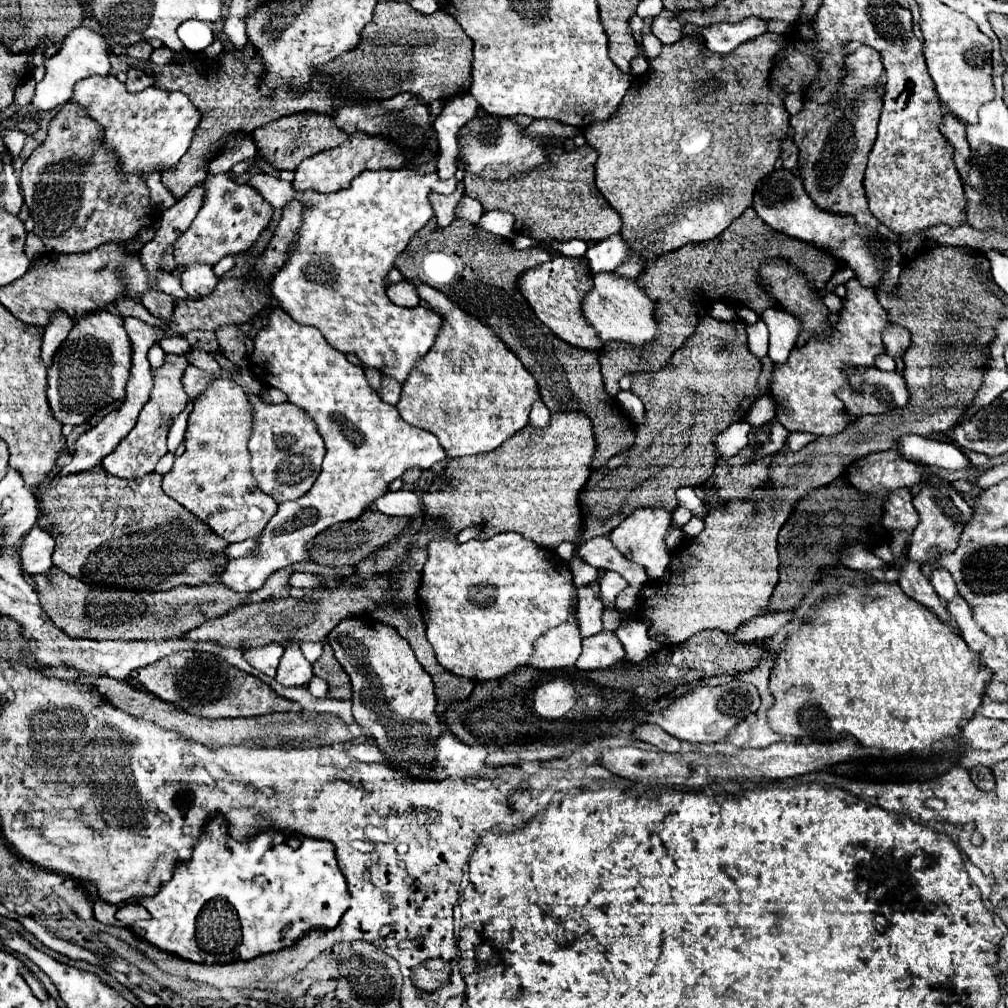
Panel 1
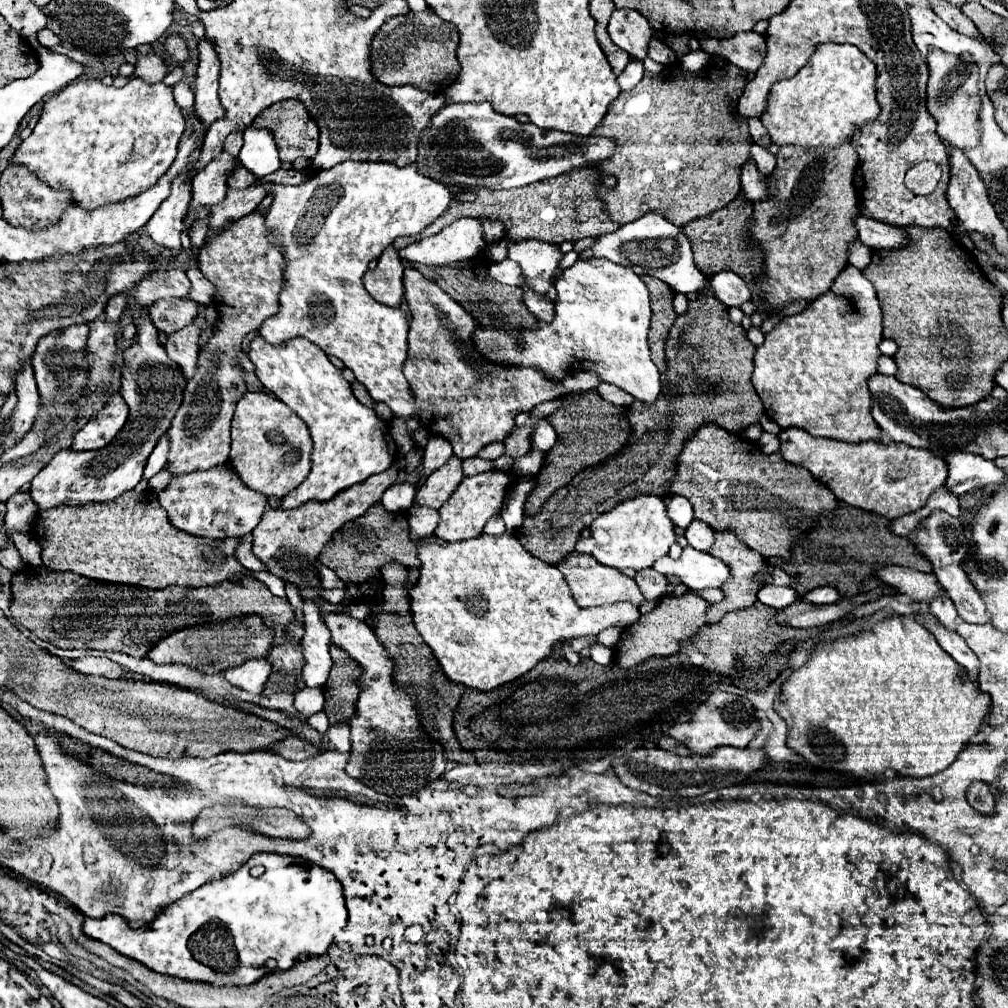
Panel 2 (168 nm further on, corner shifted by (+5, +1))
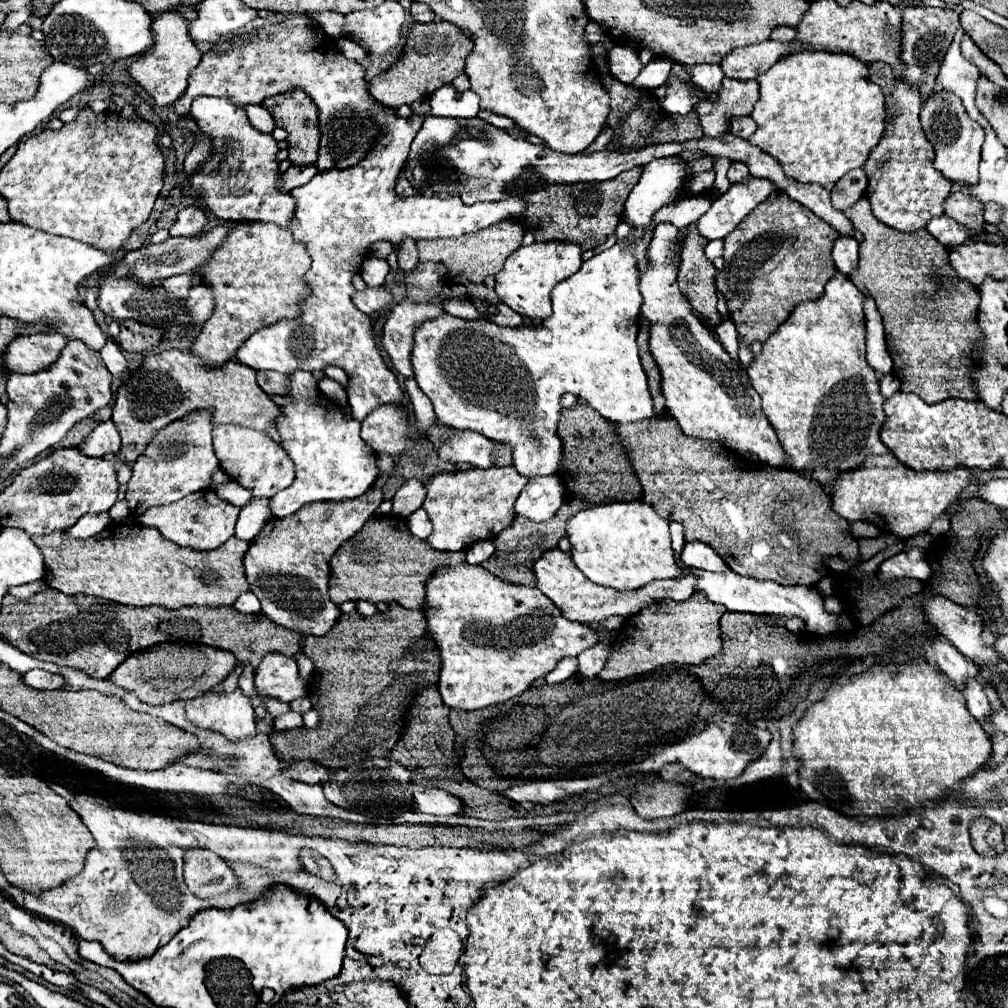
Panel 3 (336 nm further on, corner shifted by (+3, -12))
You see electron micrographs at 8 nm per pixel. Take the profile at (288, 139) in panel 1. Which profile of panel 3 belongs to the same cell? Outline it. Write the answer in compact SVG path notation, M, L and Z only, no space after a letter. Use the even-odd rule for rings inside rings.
M297 89L297 91L287 91L281 95L273 95L269 99L265 99L265 107L273 113L277 127L283 127L289 131L289 161L291 165L311 165L317 161L317 151L319 151L319 139L321 139L321 131L319 131L319 111L313 103L313 99L309 99L309 95L305 95L305 91Z

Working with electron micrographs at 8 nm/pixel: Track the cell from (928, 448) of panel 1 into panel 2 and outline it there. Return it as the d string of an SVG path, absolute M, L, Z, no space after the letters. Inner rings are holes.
M947 452L945 458L947 458L947 470L949 470L945 486L951 492L955 492L957 496L961 496L973 488L983 488L987 484L1001 484L1005 480L1005 472L1001 468L997 468L991 460L985 460L971 452Z

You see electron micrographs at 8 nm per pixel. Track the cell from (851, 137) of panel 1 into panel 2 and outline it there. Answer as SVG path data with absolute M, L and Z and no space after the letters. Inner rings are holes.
M845 142L835 150L779 148L777 166L767 178L773 200L755 204L755 226L751 226L751 238L765 250L767 278L761 280L761 286L769 308L823 296L847 266L847 250L859 238L855 230L855 218L859 216L853 186L855 168L857 152L853 142Z

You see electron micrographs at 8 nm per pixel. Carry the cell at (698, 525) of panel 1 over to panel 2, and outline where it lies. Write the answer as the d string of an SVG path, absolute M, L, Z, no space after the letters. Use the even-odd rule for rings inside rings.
M693 520L693 522L685 528L685 538L687 538L687 542L689 542L693 548L705 552L705 550L709 550L711 544L713 544L713 530L711 530L705 522Z

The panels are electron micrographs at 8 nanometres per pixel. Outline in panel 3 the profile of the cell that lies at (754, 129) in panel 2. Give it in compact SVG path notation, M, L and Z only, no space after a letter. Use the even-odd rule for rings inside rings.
M735 117L731 121L731 131L743 139L749 139L755 133L755 121L751 117Z

